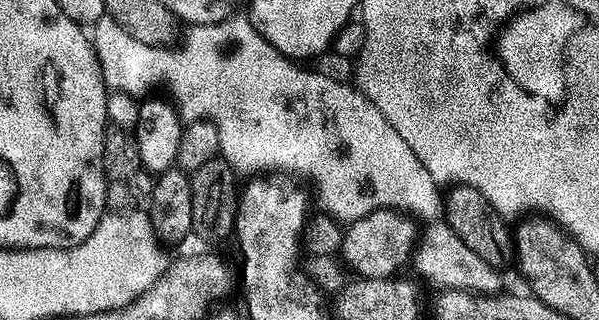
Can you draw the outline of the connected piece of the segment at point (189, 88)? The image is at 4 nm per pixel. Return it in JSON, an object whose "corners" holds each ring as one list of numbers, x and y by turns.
{"corners":[[108,16,91,27,91,41,103,80,110,91,145,96,152,86,166,86,171,105,182,123,210,122,219,132,220,157,238,175,265,176,269,170,298,174,313,181,320,209,342,224,348,224,376,210,396,210,420,220,437,220,445,213,442,187,431,180,419,156,403,141,403,136,387,124,383,112,363,96,356,85,321,78,245,78,245,16,224,18,206,26,190,25,181,46,139,43,123,32]]}

